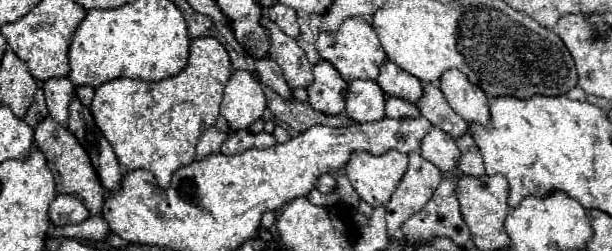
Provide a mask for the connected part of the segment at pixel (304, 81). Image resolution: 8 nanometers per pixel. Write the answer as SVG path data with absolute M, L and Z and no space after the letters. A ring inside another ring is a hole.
M262 16L260 20L262 26L268 28L270 34L270 48L268 56L280 64L284 70L286 82L296 88L296 86L308 86L312 82L312 68L306 60L304 50L298 46L298 42L290 36L286 36L270 18Z

